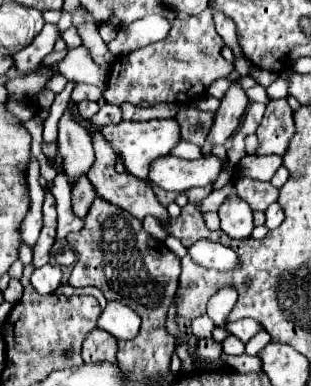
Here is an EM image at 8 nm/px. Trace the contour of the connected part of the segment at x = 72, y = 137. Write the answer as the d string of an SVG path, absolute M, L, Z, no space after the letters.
M71 107L65 111L63 119L59 121L57 145L59 145L59 153L63 157L61 171L67 175L69 187L73 187L77 183L77 179L91 169L95 157L93 157L91 137L89 137L89 133L85 133L85 129L81 129L81 125L77 125L73 121Z

